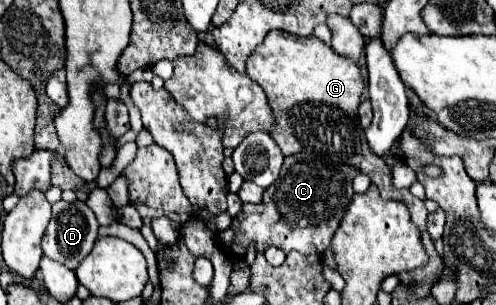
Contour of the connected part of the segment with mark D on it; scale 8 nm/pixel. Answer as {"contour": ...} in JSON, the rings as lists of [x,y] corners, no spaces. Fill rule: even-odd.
{"contour":[[[59,200],[53,204],[53,218],[43,236],[43,254],[47,258],[75,270],[79,266],[79,262],[91,252],[91,248],[97,240],[97,228],[99,228],[99,222],[97,222],[93,210],[85,202]]]}

